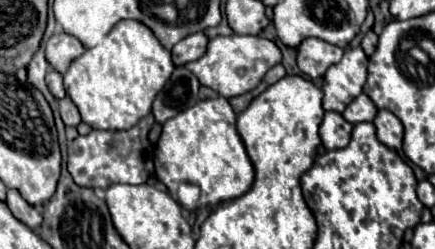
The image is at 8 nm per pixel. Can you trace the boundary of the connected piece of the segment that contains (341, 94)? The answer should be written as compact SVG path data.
M361 47L347 49L343 59L331 65L323 77L323 109L345 111L345 107L363 91L367 79L367 57Z

